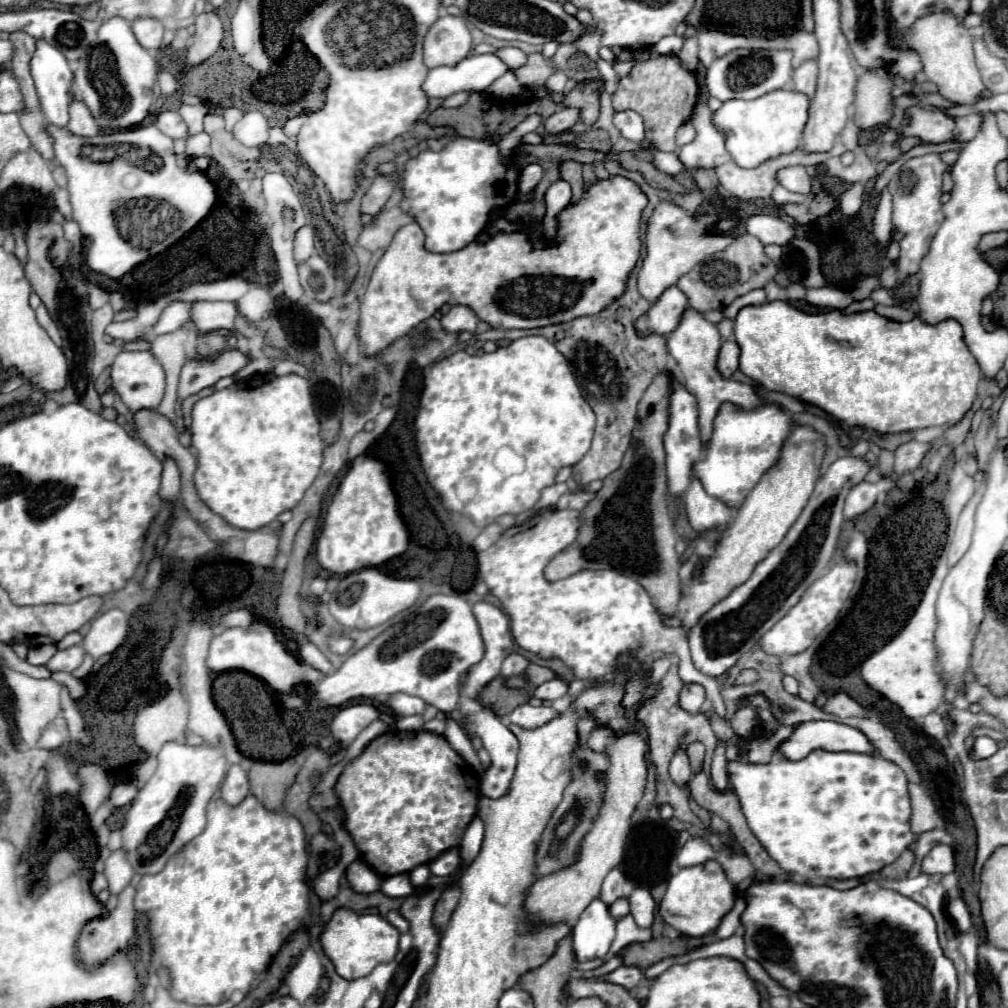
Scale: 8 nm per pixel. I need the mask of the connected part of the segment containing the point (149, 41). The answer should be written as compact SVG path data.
M139 17L137 21L133 21L133 33L145 49L157 51L159 45L161 45L165 27L163 27L161 21L157 21L153 17Z

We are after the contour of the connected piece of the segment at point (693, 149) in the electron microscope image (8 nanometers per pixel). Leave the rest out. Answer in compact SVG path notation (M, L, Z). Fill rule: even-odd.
M703 101L697 103L695 113L693 113L693 125L697 129L695 141L679 147L677 155L687 167L713 169L715 159L723 157L727 151L725 151L723 137L711 125L711 109L707 107L707 103L703 103Z

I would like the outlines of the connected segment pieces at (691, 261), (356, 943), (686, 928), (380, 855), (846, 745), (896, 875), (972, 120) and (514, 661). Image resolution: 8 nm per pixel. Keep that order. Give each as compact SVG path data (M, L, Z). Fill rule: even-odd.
M661 201L647 223L647 239L645 239L645 259L637 271L637 289L649 301L657 301L657 297L671 285L677 283L681 275L691 271L699 261L707 255L723 251L727 245L733 243L733 235L707 235L707 229L717 223L717 215L691 215L685 209L677 207L675 203Z
M341 907L333 913L329 923L323 925L319 943L323 947L323 953L335 965L337 975L349 981L357 977L367 977L377 965L393 961L399 943L399 931L381 915L357 913L353 909Z
M707 861L705 865L679 869L669 879L667 893L659 905L659 915L681 935L703 937L719 927L721 919L731 911L733 903L735 903L733 883L725 877L725 871L719 865L719 861Z
M395 731L375 737L353 761L349 761L337 777L333 793L343 809L343 827L351 835L361 859L381 877L393 877L409 873L417 865L427 865L443 851L461 843L477 811L479 777L443 735L429 731Z
M805 721L793 725L793 733L777 747L777 753L789 761L799 761L815 749L875 753L859 729L835 721Z
M907 849L907 851L903 851L903 853L897 857L897 861L893 861L893 863L887 865L887 867L883 867L883 869L881 869L881 875L883 875L883 877L889 877L889 879L901 879L901 877L907 875L907 871L911 869L911 865L913 865L913 851Z
M973 113L973 115L967 115L967 117L957 117L955 129L953 129L953 141L969 143L977 135L981 121L983 121L983 117L979 113Z
M511 653L511 655L503 661L501 675L503 675L503 677L519 675L519 673L523 673L523 671L527 669L527 665L529 665L529 661L527 661L523 655L519 655L519 653Z

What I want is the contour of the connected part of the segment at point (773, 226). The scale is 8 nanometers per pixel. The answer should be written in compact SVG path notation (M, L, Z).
M753 215L747 221L747 233L757 237L763 245L775 243L775 245L787 245L793 237L791 227L781 221L779 217L771 215Z

